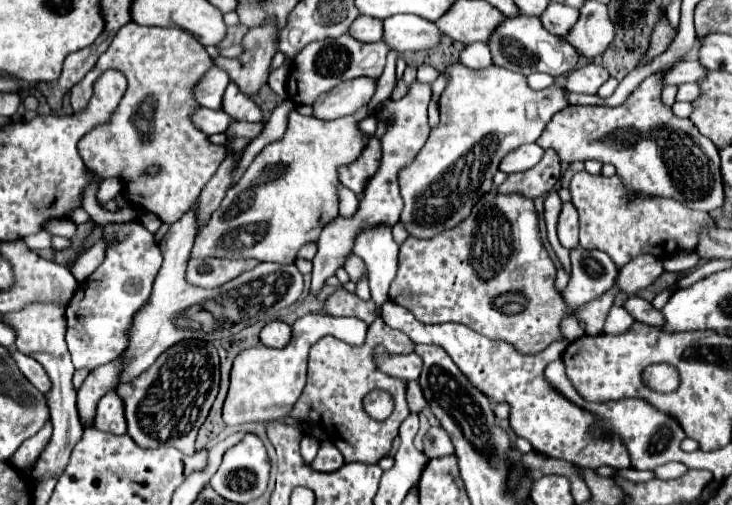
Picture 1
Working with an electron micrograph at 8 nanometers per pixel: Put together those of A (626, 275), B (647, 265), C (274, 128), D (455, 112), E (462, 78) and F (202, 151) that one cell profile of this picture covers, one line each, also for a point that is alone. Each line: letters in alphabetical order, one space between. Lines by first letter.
A B
C
D E
F

